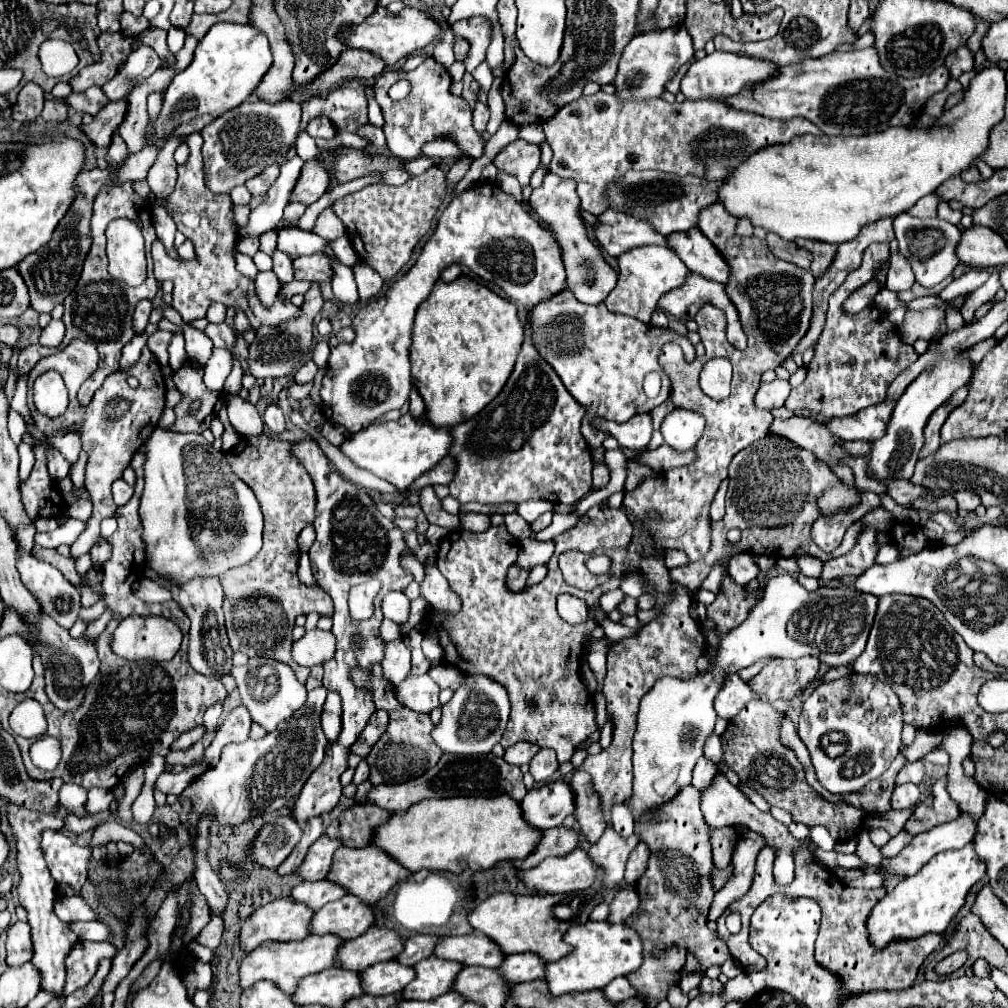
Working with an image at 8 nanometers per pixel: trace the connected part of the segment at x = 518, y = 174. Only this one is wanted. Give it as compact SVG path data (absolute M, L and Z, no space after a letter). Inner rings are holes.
M516 139L494 159L494 165L514 175L520 181L520 185L528 185L532 173L540 165L540 147L534 143Z

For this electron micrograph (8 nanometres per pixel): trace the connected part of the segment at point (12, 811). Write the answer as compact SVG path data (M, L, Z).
M6 803L4 807L8 813L8 823L16 835L16 849L18 849L16 861L18 861L18 873L20 873L18 899L20 899L20 905L26 909L28 923L32 927L32 945L34 945L32 965L40 971L40 977L42 977L40 989L50 991L56 999L60 999L62 991L64 991L64 983L66 983L66 967L62 963L62 959L66 957L66 951L70 951L70 943L78 941L78 937L76 937L76 933L70 931L68 923L60 921L54 913L57 883L54 883L54 879L50 879L50 871L46 871L46 863L42 859L42 847L38 847L38 835L46 827L62 829L64 819L72 811L62 807L60 803L56 805L56 813L40 813L40 811L32 811L26 807L18 807L14 803Z

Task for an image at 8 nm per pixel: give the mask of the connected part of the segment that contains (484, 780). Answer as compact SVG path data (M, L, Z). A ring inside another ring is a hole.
M446 753L436 763L436 767L432 767L424 775L398 785L372 787L366 799L386 811L398 813L398 811L406 811L406 807L422 799L432 799L432 797L498 797L498 795L508 795L518 801L526 795L526 787L522 783L522 771L518 767L510 767L510 763L506 763L502 757L494 757L492 753L470 755L470 757Z

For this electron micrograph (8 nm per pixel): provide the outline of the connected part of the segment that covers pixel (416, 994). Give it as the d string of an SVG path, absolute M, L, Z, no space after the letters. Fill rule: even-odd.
M426 957L414 965L416 977L402 989L402 999L434 999L450 989L454 975L462 969L460 963L452 963L438 957Z

